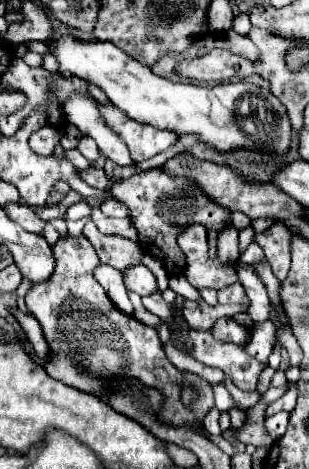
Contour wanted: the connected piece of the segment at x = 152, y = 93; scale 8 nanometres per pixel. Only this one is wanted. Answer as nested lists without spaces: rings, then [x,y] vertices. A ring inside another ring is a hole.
[[[55,35],[53,41],[47,43],[47,47],[49,47],[49,53],[59,61],[61,73],[69,71],[71,75],[77,75],[97,85],[109,97],[109,101],[113,101],[113,105],[121,107],[135,121],[143,121],[159,129],[171,129],[171,131],[177,131],[179,135],[199,133],[201,141],[211,145],[217,151],[231,151],[231,149],[245,147],[245,149],[285,153],[291,143],[291,123],[289,123],[287,111],[279,103],[279,99],[271,95],[269,89],[261,89],[245,81],[219,83],[215,87],[195,87],[193,83],[173,83],[151,73],[149,67],[141,65],[139,61],[135,61],[133,57],[129,57],[125,51],[121,51],[109,41],[81,41],[73,35]]]

